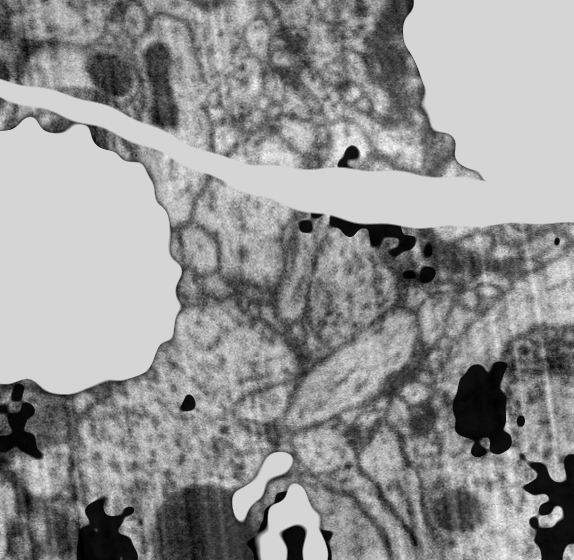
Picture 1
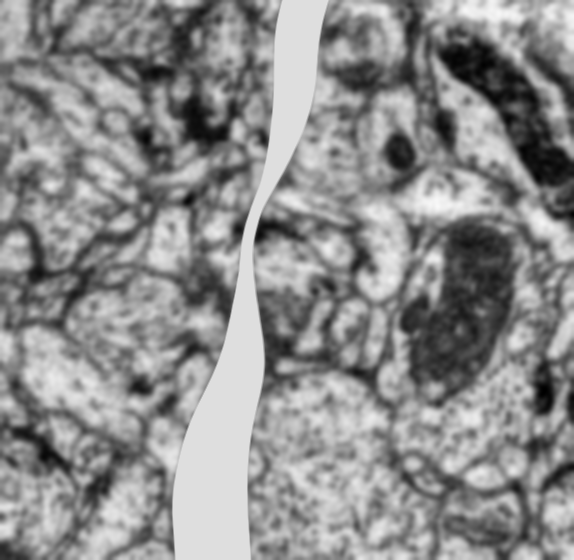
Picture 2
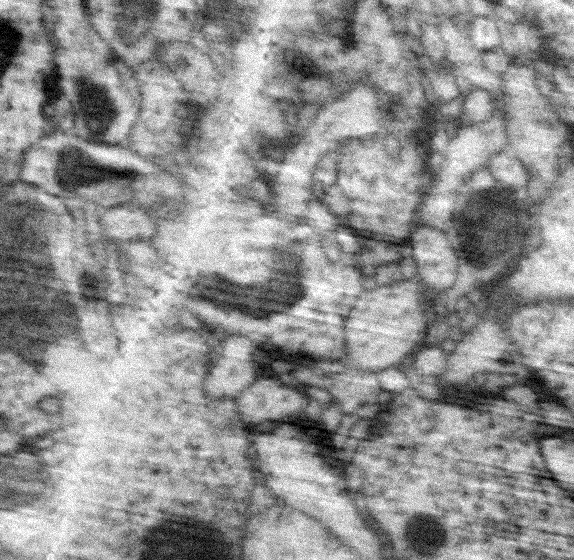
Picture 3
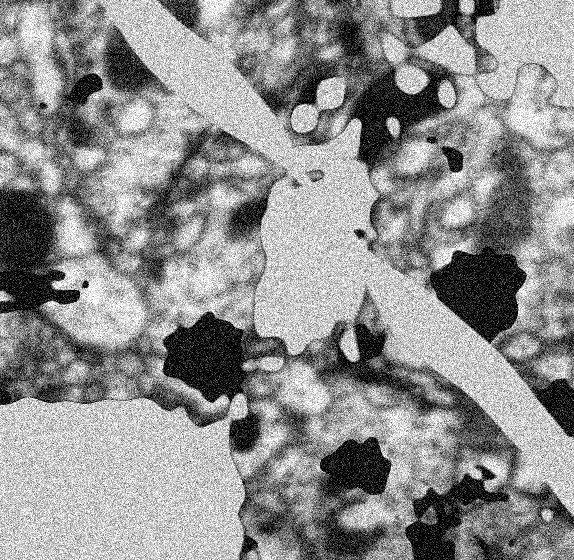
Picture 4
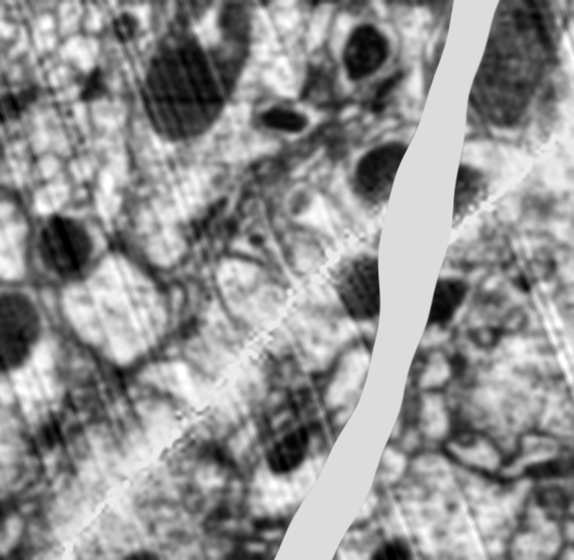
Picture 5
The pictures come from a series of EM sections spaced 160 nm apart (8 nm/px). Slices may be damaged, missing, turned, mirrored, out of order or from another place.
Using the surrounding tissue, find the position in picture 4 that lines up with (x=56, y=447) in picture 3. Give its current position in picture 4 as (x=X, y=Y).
(x=454, y=403)

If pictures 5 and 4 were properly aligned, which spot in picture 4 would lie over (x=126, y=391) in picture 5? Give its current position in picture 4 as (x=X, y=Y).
(x=82, y=366)

